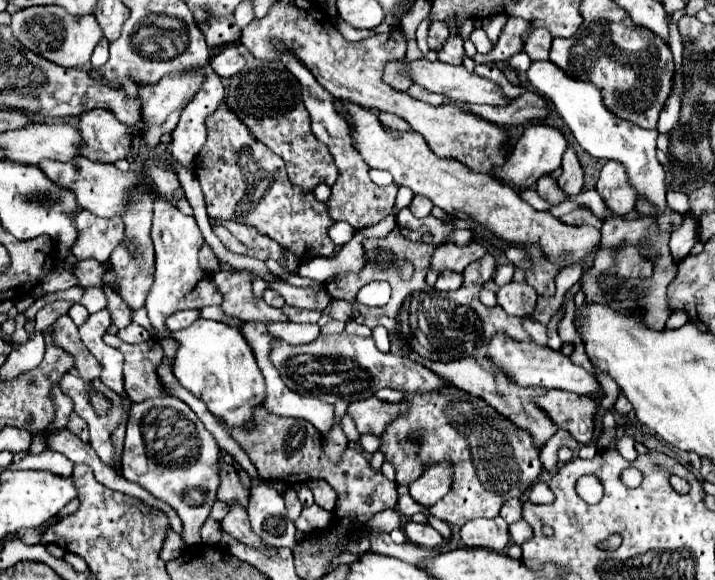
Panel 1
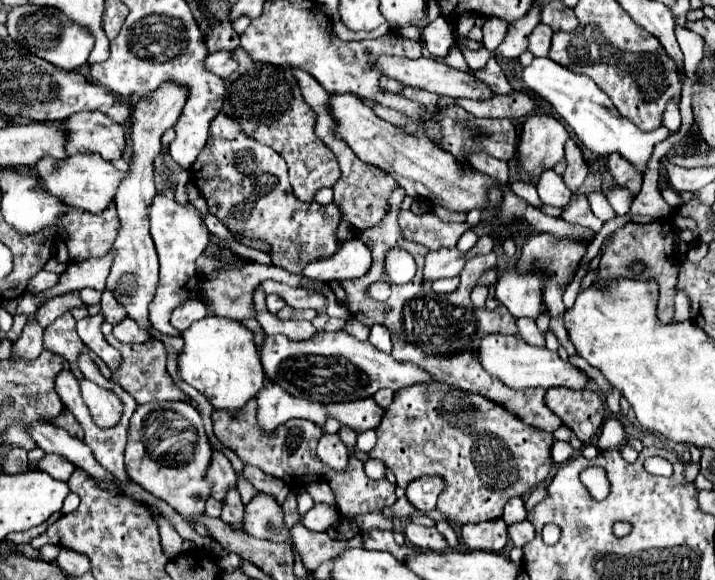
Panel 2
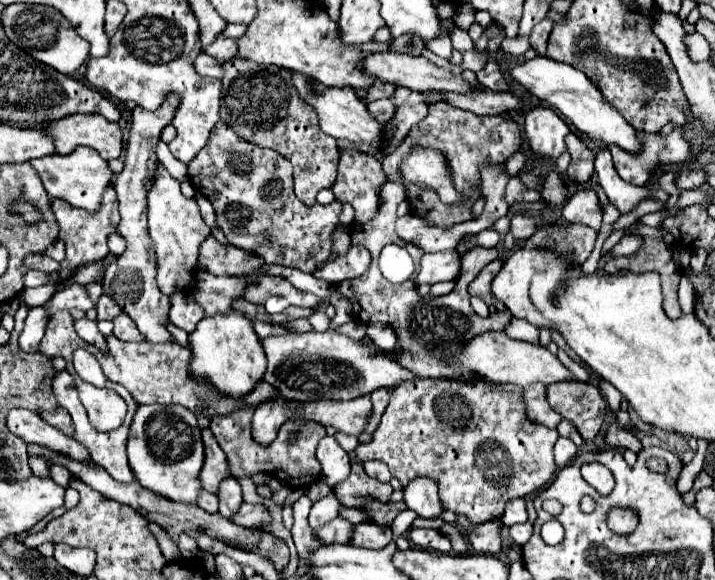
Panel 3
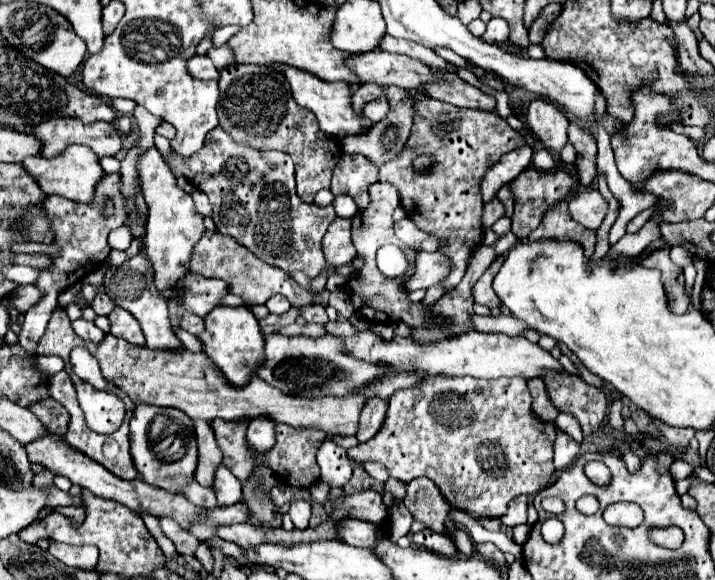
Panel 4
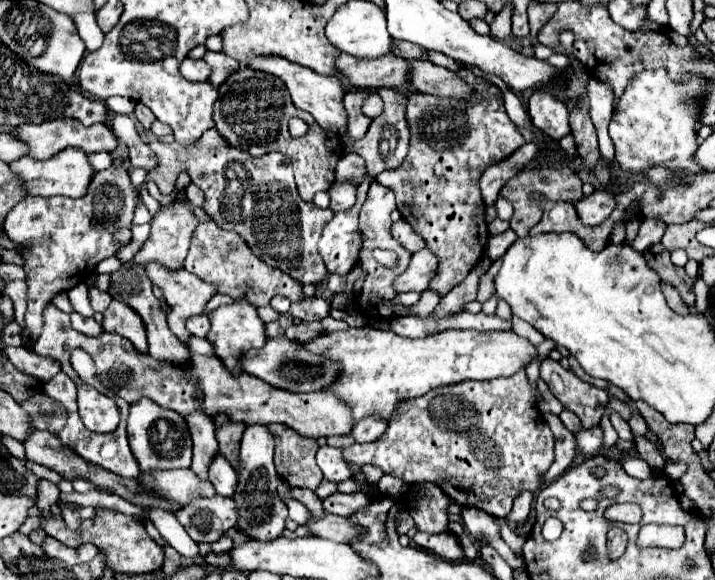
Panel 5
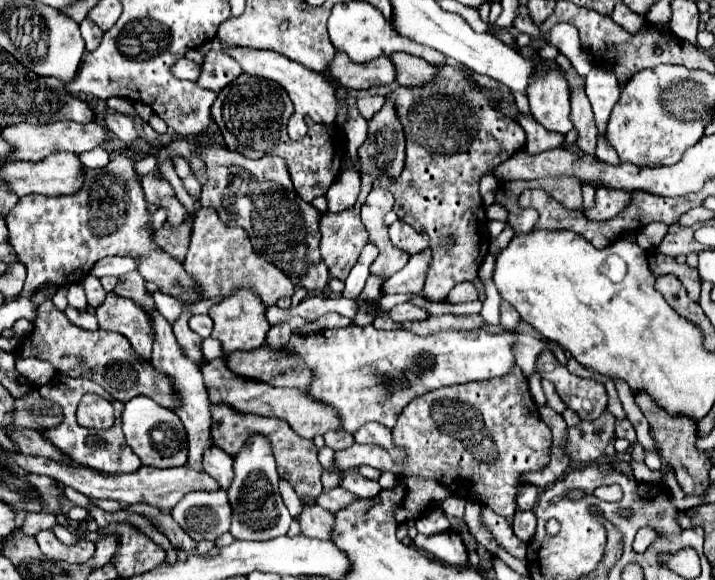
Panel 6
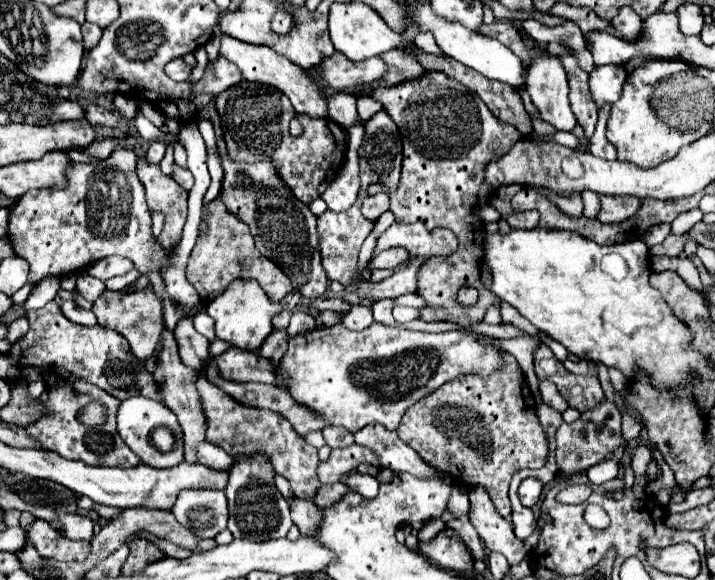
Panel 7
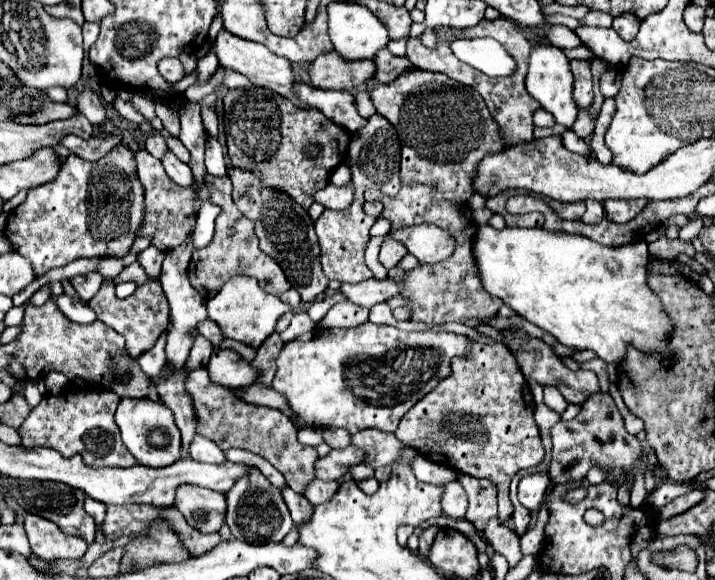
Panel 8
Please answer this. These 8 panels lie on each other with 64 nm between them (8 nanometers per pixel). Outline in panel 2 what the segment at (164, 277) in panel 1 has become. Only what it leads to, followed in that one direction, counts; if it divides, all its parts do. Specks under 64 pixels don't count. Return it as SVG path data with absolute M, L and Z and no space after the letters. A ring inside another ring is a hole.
M166 182L164 188L156 192L150 206L150 234L160 258L160 282L158 282L156 298L150 304L150 320L158 332L180 336L180 330L172 328L168 320L168 308L176 308L178 304L190 298L200 298L200 301L205 302L206 296L200 288L200 274L196 272L196 258L204 252L210 240L210 232L206 224L202 222L198 208L194 208L192 204L186 204L186 206L178 204L176 186L172 182Z

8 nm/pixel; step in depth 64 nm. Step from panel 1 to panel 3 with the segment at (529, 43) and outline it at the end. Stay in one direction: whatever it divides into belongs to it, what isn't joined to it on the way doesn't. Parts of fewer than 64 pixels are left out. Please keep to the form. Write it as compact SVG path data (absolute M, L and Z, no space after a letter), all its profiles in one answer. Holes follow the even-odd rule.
M544 18L542 22L538 22L532 32L530 32L530 46L540 54L540 56L546 56L546 42L548 42L548 36L550 36L550 30L552 30L552 20L550 18Z

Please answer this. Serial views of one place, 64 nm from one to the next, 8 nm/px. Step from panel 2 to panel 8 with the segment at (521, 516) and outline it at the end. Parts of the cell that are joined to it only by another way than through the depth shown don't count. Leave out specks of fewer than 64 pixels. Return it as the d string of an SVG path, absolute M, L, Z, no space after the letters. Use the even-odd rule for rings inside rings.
M536 472L536 474L528 474L520 480L520 486L518 486L518 500L522 502L522 506L526 506L530 512L538 510L544 496L546 496L546 490L550 486L550 480L548 480L548 474L546 472Z

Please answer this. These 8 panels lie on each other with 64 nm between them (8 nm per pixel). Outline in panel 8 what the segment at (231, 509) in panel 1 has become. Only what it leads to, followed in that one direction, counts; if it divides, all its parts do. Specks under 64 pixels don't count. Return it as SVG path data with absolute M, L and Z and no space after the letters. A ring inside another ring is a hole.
M196 434L190 448L188 448L188 454L192 460L196 462L210 462L210 464L222 464L226 458L224 458L224 452L208 438Z

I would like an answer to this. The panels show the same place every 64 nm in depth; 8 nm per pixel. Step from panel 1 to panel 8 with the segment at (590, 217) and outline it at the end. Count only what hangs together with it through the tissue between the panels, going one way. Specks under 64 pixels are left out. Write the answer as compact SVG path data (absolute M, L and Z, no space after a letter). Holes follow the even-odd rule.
M608 200L606 218L614 220L614 222L628 222L642 212L644 204L648 204L648 202L646 200Z

